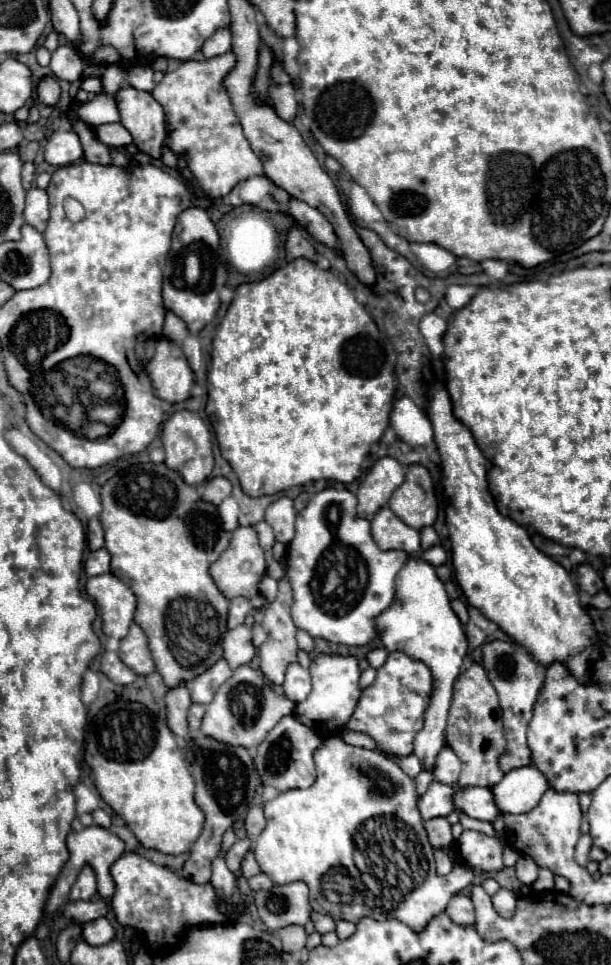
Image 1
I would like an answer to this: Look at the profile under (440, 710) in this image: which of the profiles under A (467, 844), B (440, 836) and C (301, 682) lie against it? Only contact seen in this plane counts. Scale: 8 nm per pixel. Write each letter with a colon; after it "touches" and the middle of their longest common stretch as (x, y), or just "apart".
A: apart
B: apart
C: apart

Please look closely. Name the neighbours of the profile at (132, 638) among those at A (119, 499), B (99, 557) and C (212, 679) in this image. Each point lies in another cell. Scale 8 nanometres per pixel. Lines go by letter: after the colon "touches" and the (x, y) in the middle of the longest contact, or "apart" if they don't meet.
A: touches (144, 632)
B: apart
C: apart

